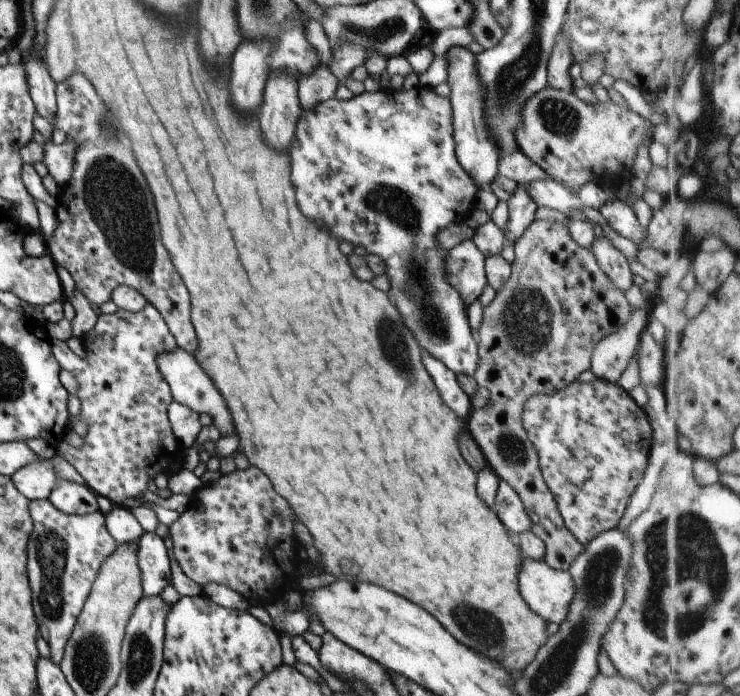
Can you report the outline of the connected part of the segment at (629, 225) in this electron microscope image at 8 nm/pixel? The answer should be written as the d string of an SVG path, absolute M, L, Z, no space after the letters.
M618 195L613 200L604 202L598 210L608 225L618 234L632 240L634 244L642 244L648 236L648 227L642 226L636 218L631 205L622 202Z

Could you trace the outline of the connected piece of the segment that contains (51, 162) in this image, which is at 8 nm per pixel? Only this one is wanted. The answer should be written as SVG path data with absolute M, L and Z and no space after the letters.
M66 139L63 144L56 145L51 140L46 141L42 146L42 152L44 152L42 162L48 168L48 174L54 178L59 187L66 184L72 178L76 142Z

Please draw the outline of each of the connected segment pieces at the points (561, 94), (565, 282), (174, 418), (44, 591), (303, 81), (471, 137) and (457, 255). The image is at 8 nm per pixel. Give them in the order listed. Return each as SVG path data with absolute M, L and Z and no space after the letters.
M546 86L542 90L532 94L532 98L524 104L524 110L522 110L522 122L520 126L516 128L516 144L518 148L534 163L536 163L551 179L556 182L562 183L567 189L582 190L584 184L599 184L604 188L609 189L613 193L613 188L617 188L617 192L622 192L619 186L626 181L626 178L632 179L635 175L642 175L644 173L644 162L646 160L646 151L652 138L654 136L654 120L649 121L647 118L636 114L633 110L630 110L624 103L616 104L615 101L609 99L607 102L599 102L598 104L586 104L578 98L573 89L562 90L556 88L550 88Z
M548 219L534 220L532 224L526 228L524 234L522 234L522 236L520 236L513 244L513 248L515 249L515 258L514 261L511 262L510 278L508 279L508 282L502 286L502 290L496 292L496 298L494 298L486 308L483 308L482 322L477 334L479 363L473 377L475 378L478 387L489 390L490 400L488 400L488 404L486 404L484 408L471 411L471 414L466 419L466 428L469 429L476 444L479 444L480 450L485 456L485 460L497 477L505 480L512 488L514 488L514 490L516 490L516 492L518 492L518 496L520 496L520 500L522 500L524 508L533 522L532 530L534 534L544 541L546 551L544 560L546 561L546 564L554 570L568 571L570 566L572 566L572 563L574 563L574 560L580 556L580 552L584 550L584 545L580 544L580 541L576 540L574 534L566 528L560 510L556 504L555 497L552 492L550 492L550 488L548 488L544 476L542 476L538 454L530 438L528 438L526 430L524 430L522 420L524 404L526 404L528 398L532 398L532 396L552 396L552 394L556 394L556 392L560 392L560 390L564 390L564 388L568 388L570 384L576 382L578 376L591 367L591 356L596 345L603 338L616 332L618 328L622 328L624 324L626 324L626 321L630 318L631 308L625 293L622 292L622 290L618 290L618 288L612 284L612 280L608 280L608 276L602 272L602 268L598 266L596 258L594 254L592 254L592 250L582 248L582 246L570 236L568 227L564 226L564 224Z
M169 401L167 415L172 430L176 438L182 442L184 449L192 446L203 427L200 424L200 420L198 420L200 414L194 412L194 410L190 410L186 405L182 406L178 402Z
M48 499L30 501L31 518L36 536L28 542L28 580L32 604L40 626L40 636L50 648L50 660L59 665L85 600L104 560L116 550L117 542L105 525L100 511L69 515L56 510Z
M327 64L316 66L310 74L297 79L298 94L302 110L312 110L314 106L334 98L339 80L332 74Z
M452 46L445 55L450 62L447 83L451 90L449 99L453 108L455 155L468 176L472 176L480 188L489 190L498 176L499 154L484 120L484 88L476 72L476 54L472 54L467 46Z
M472 239L463 240L444 256L444 274L460 292L467 307L478 300L486 288L484 260L484 253L480 252Z

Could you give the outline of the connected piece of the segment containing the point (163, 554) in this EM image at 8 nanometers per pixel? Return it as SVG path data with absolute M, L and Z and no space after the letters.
M144 532L138 539L138 568L143 596L158 596L171 585L171 564L162 537Z

